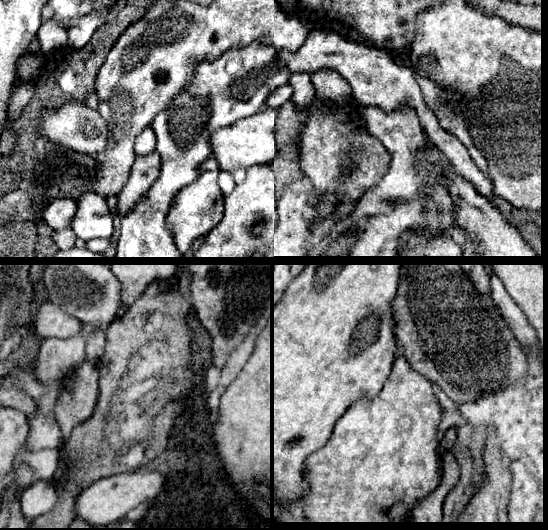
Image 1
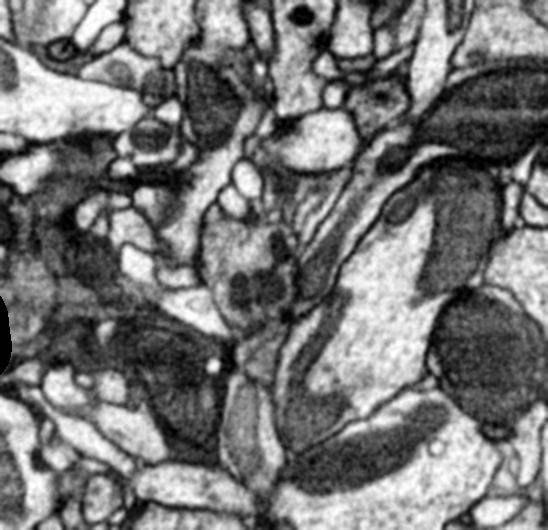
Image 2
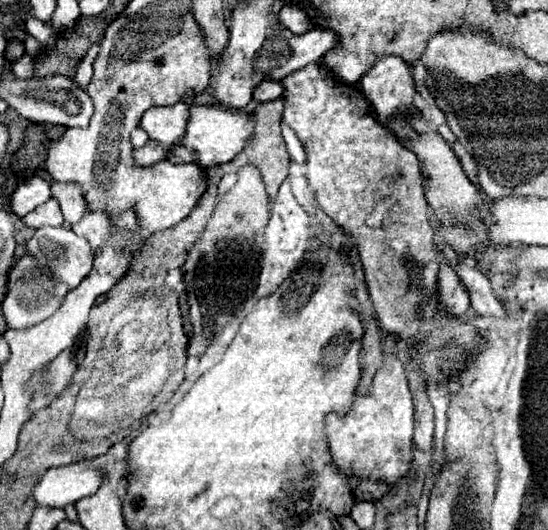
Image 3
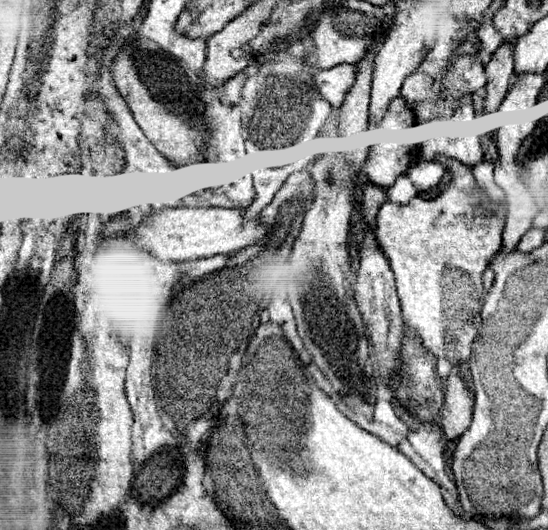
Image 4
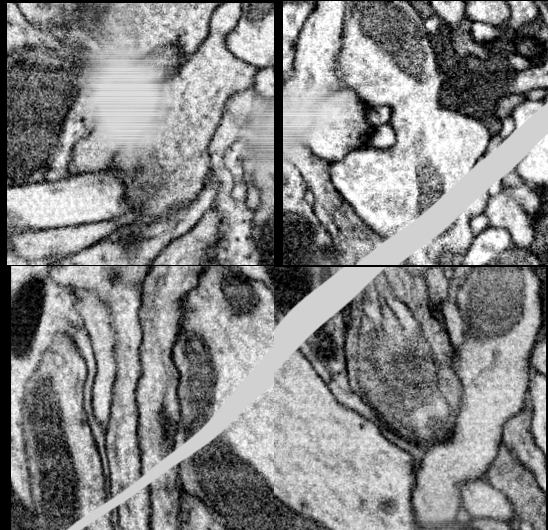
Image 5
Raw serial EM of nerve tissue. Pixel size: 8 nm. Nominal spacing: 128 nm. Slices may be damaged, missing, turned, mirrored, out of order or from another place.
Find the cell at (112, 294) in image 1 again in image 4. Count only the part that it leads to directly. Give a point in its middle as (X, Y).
(532, 240)

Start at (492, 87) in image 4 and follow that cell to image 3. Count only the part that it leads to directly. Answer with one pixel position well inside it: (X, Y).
(97, 0)

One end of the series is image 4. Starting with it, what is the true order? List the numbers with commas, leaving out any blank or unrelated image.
4, 5, 3, 1, 2

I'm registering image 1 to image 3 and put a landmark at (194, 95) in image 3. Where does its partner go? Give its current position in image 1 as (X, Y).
(203, 106)

